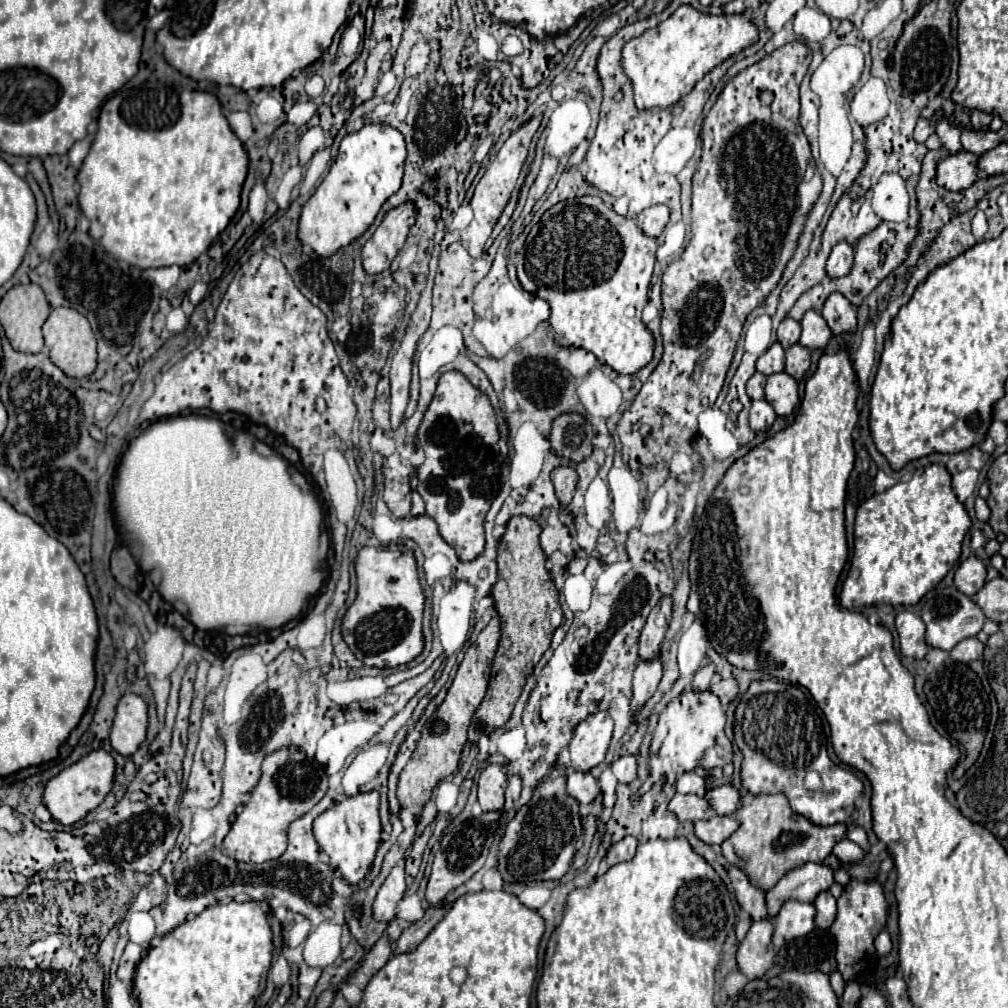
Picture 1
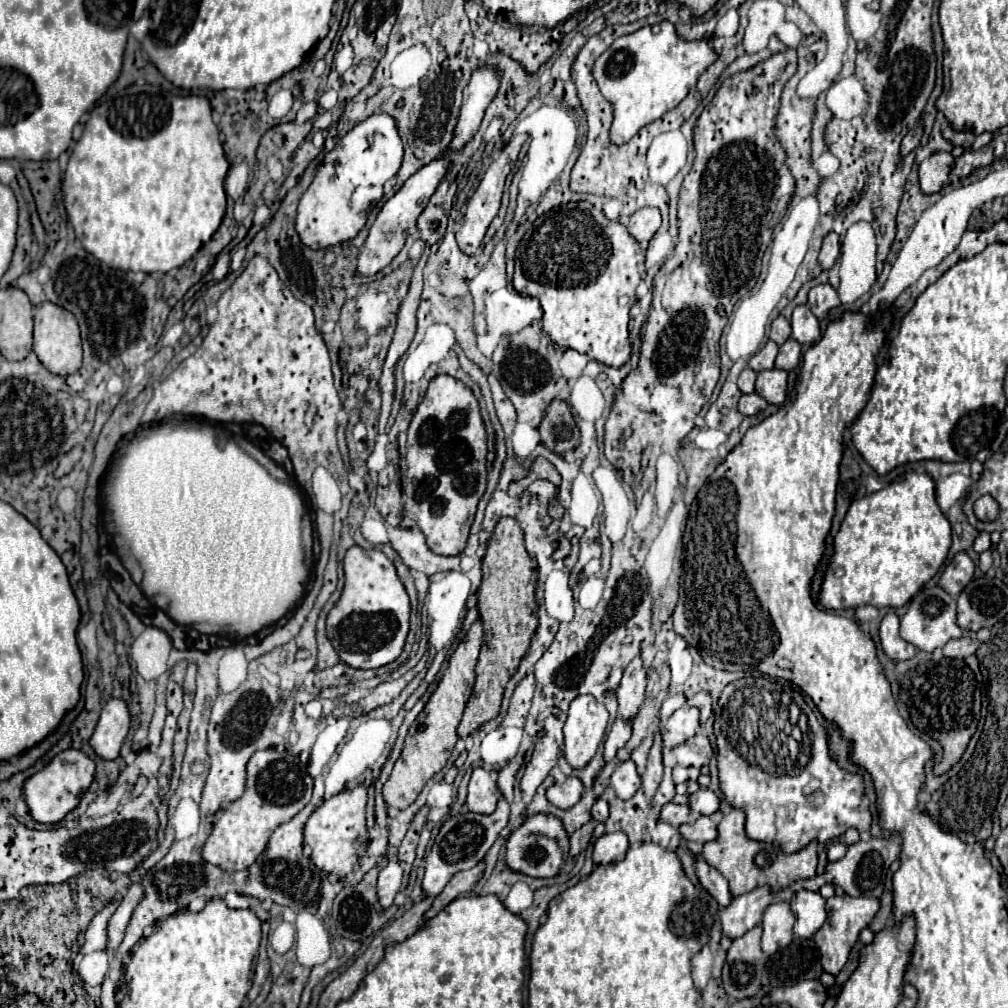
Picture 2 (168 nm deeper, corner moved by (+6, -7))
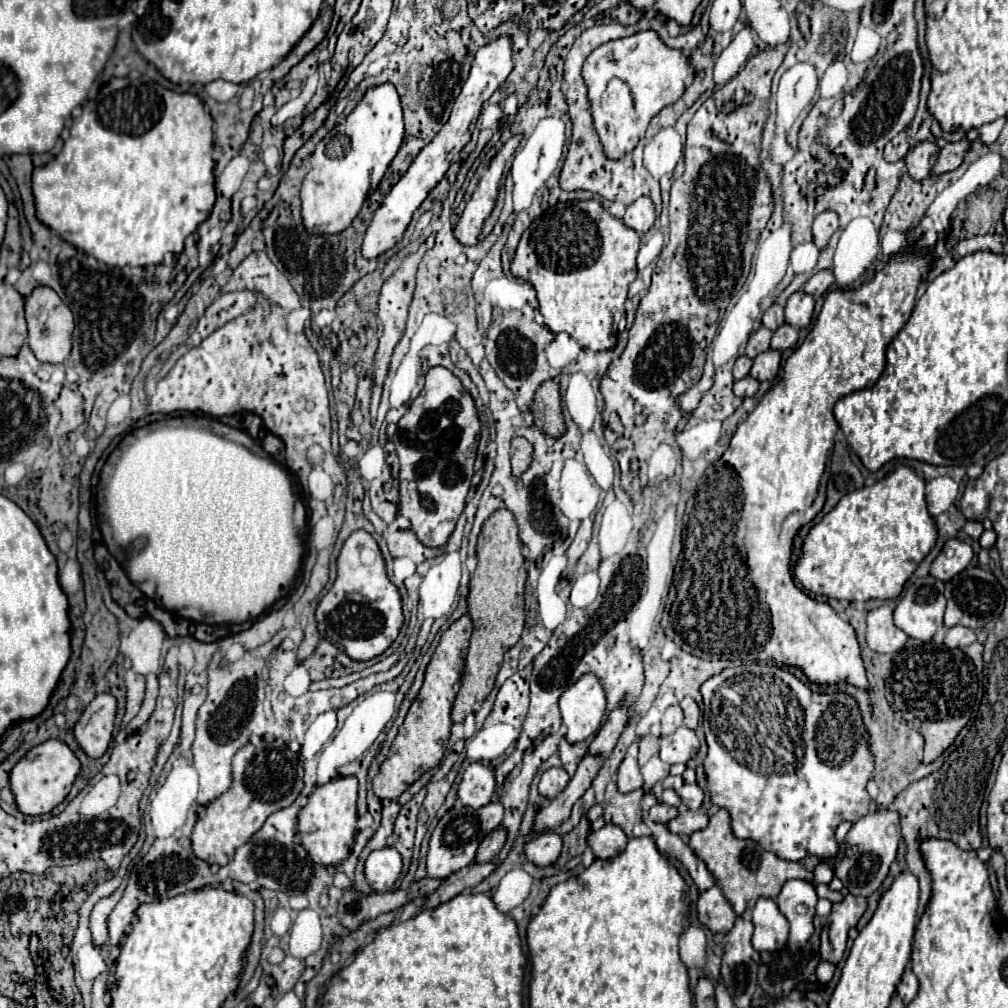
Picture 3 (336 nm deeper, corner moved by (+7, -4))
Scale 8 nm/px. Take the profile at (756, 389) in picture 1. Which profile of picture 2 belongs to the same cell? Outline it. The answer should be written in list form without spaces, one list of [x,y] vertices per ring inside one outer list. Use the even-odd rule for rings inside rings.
[[[744,369],[738,377],[738,389],[742,393],[754,393],[754,383],[756,383],[756,373],[752,369]]]

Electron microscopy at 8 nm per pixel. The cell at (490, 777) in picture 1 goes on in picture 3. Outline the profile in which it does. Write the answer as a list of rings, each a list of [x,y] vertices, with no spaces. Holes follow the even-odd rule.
[[[481,762],[469,764],[459,784],[459,800],[463,802],[463,806],[481,808],[491,802],[493,792],[495,792],[493,772]]]

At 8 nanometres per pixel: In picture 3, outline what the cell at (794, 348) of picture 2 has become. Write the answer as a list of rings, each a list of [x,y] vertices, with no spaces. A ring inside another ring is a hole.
[[[781,324],[771,338],[771,348],[775,350],[787,350],[797,344],[797,328],[789,324]]]

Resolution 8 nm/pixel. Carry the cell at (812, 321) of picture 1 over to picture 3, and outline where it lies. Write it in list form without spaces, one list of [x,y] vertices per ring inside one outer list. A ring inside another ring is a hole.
[[[803,290],[793,292],[785,304],[785,322],[795,328],[803,328],[811,322],[811,316],[813,316],[813,296],[809,296]]]

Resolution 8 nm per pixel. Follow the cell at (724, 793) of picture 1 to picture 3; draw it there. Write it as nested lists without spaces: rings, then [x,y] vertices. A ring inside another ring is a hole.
[[[683,784],[677,790],[681,802],[689,808],[689,810],[699,810],[701,802],[703,802],[703,790],[697,784]]]

